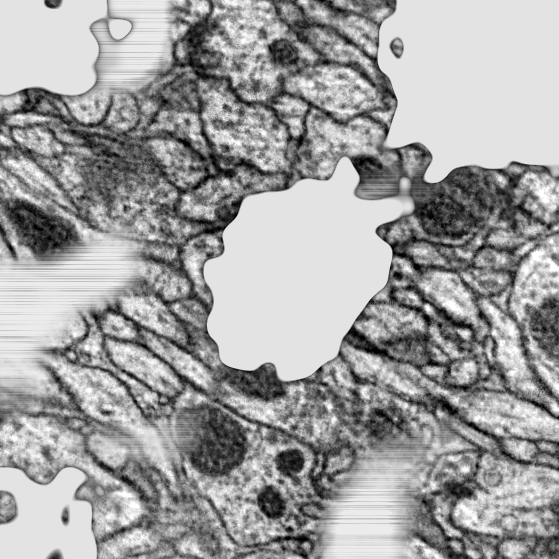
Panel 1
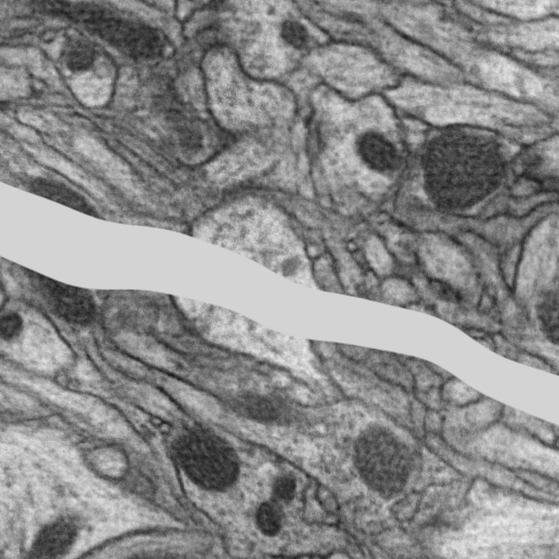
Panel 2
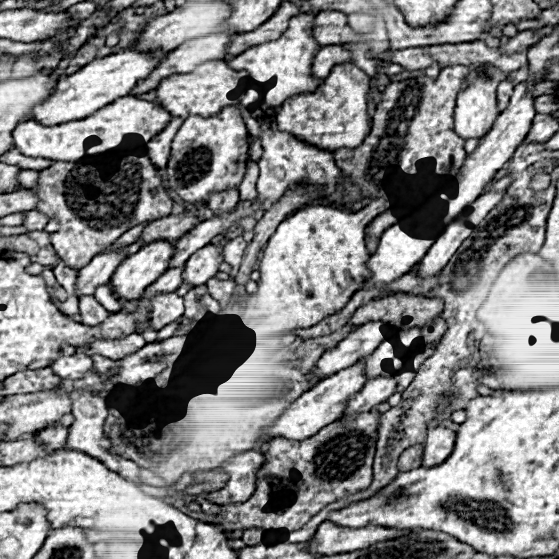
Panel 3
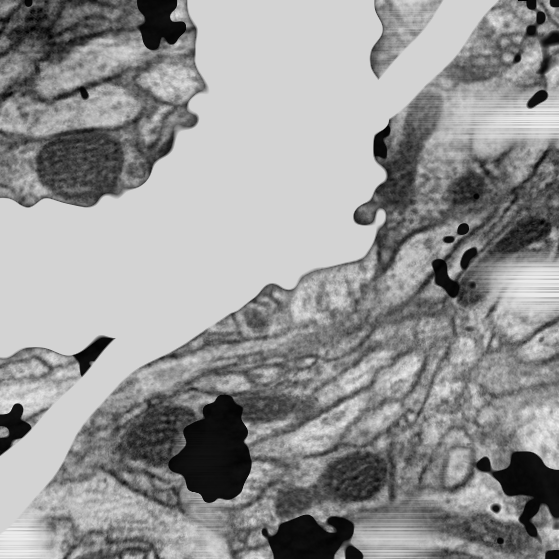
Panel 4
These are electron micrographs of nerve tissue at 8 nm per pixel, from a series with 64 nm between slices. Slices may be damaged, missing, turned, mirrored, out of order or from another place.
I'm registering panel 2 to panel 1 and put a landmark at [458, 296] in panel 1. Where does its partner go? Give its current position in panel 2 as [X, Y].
[466, 272]

